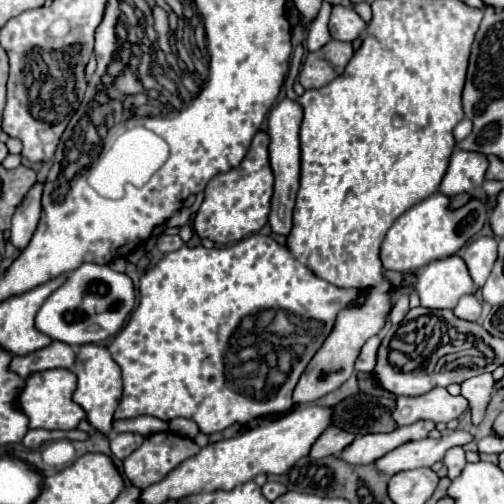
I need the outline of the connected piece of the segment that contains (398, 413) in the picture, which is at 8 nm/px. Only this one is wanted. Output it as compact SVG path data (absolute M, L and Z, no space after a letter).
M435 387L419 397L397 397L395 403L389 413L397 425L411 425L419 419L449 423L469 409L469 401L463 395L451 395L445 387Z

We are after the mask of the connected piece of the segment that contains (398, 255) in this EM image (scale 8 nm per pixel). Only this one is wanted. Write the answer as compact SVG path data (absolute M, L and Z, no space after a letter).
M435 193L425 201L413 205L405 211L389 229L383 245L381 245L381 263L389 271L413 271L423 265L455 255L487 221L487 205L481 199L473 199L465 207L451 211L449 197Z

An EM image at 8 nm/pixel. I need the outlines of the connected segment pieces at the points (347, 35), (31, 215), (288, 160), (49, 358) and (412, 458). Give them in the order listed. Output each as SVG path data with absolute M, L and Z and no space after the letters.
M333 5L329 19L329 33L337 41L353 41L365 29L365 21L351 9L343 5Z
M35 183L25 199L21 201L21 205L17 207L15 215L13 215L13 223L10 227L10 242L17 247L17 249L23 249L35 229L37 229L37 223L39 223L39 213L41 213L41 189L43 189L43 183Z
M291 99L279 101L269 113L269 127L267 127L267 133L271 137L269 161L271 161L273 175L275 175L275 193L271 199L269 225L271 225L273 233L279 233L283 237L287 237L293 229L293 207L295 207L295 197L297 197L297 189L299 189L299 169L301 169L301 151L299 151L301 119L303 119L301 105L297 105Z
M53 341L51 345L35 353L29 353L27 357L13 357L9 369L25 379L29 373L37 373L37 371L57 369L57 367L71 369L73 363L75 363L73 349L69 345L63 345L61 341Z
M453 431L447 437L441 439L419 439L419 441L409 441L393 449L391 453L379 457L375 461L375 467L383 475L395 475L399 471L407 469L417 469L417 467L431 467L437 461L443 461L445 451L453 445L465 445L473 437L467 431Z

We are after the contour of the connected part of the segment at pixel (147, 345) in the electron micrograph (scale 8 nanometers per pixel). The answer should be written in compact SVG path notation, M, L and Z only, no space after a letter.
M259 233L247 237L239 243L227 245L227 247L205 249L199 245L199 247L187 249L183 245L181 249L167 253L153 269L147 269L141 275L141 279L139 279L139 305L131 313L129 323L109 343L109 353L113 357L113 361L123 371L123 399L115 411L115 419L121 421L121 419L133 419L139 415L151 415L151 417L157 417L161 421L171 421L175 417L187 417L199 425L201 433L209 435L209 433L223 431L233 423L247 423L247 421L261 417L261 415L273 415L273 413L289 411L293 407L291 393L293 393L303 369L311 361L311 357L319 351L319 347L323 345L327 335L333 331L339 311L349 307L351 301L359 299L363 293L365 293L363 289L341 289L341 287L335 287L329 281L317 277L303 263L299 263L283 245L279 245L277 241L273 241L267 235L259 235Z

